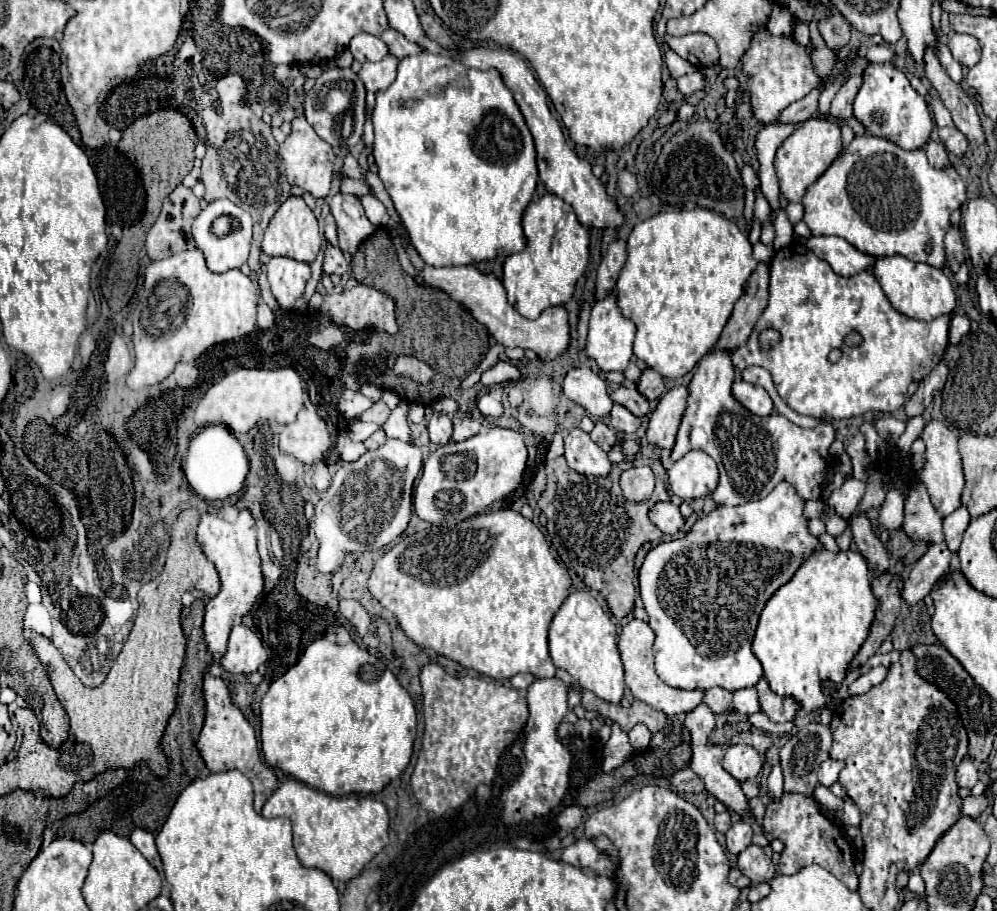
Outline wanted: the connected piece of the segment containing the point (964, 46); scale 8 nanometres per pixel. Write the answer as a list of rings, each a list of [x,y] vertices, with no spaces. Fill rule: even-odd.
[[[953,34],[949,38],[949,50],[951,50],[953,58],[965,68],[975,66],[975,62],[979,62],[979,58],[981,58],[979,42],[967,34]]]

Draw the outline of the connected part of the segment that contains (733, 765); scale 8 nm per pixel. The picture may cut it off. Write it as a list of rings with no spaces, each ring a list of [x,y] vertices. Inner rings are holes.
[[[737,744],[737,746],[729,746],[725,750],[725,758],[723,758],[723,768],[737,778],[739,782],[751,780],[755,778],[761,768],[763,768],[763,758],[759,756],[759,752],[753,746],[745,746],[745,744]]]

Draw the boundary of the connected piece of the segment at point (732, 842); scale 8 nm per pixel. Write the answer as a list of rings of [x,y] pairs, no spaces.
[[[737,820],[737,822],[733,822],[731,828],[727,830],[725,838],[727,838],[727,850],[731,854],[743,852],[751,844],[751,838],[753,838],[751,822],[749,820]]]

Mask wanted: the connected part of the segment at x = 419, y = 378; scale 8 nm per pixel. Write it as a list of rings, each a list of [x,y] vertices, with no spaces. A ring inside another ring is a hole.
[[[397,356],[393,372],[407,376],[407,378],[419,382],[419,384],[425,384],[425,386],[431,384],[433,378],[435,378],[435,370],[427,362],[419,360],[415,356]]]

